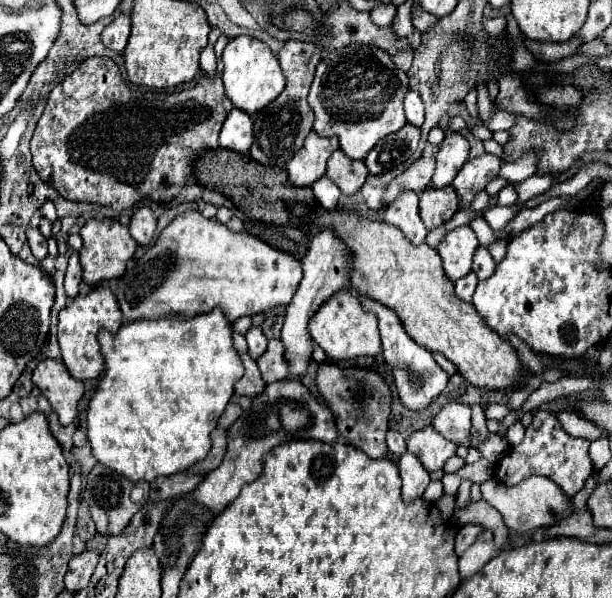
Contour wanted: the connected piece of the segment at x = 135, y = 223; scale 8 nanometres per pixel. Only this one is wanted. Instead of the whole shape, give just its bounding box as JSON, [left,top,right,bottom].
[130,207,156,245]

